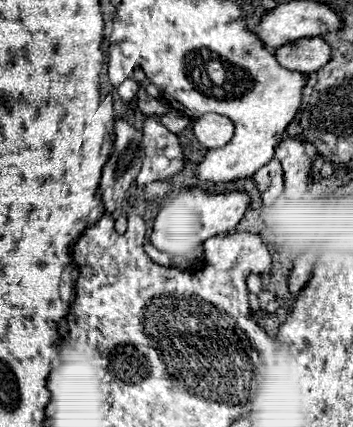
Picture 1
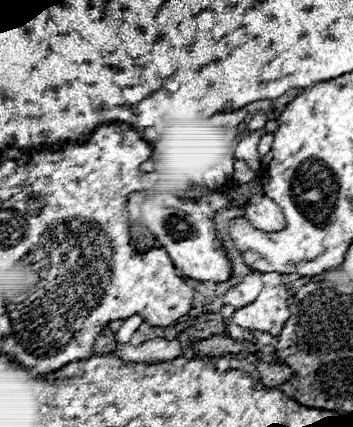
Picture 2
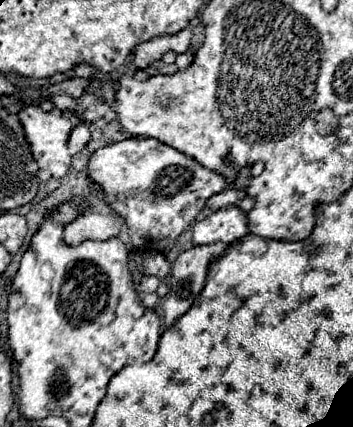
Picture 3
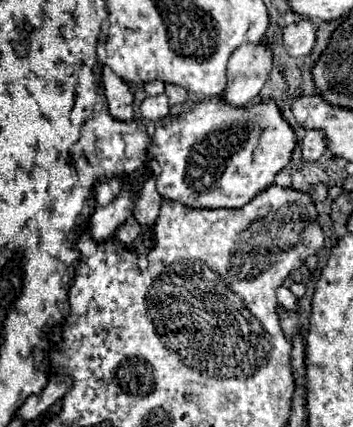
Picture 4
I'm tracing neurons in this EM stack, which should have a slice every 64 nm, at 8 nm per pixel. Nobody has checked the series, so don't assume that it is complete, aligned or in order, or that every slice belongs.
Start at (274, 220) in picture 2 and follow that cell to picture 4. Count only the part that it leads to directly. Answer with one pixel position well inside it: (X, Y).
(249, 70)

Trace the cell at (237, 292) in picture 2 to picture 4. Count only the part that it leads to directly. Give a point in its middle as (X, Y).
(314, 145)

